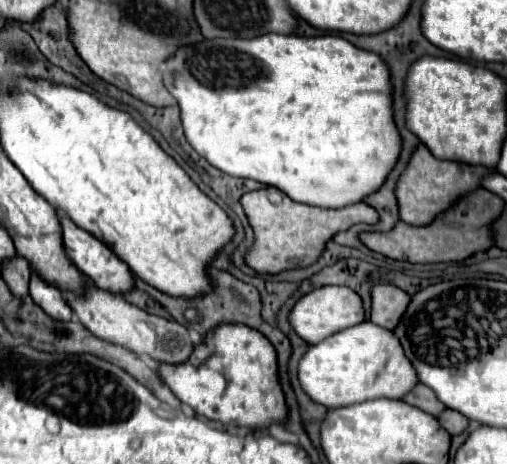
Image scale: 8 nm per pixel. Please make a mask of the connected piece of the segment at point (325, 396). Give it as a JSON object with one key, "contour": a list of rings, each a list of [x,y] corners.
{"contour":[[[361,322],[345,328],[327,340],[309,346],[297,366],[297,378],[303,392],[325,408],[349,406],[373,398],[399,400],[417,384],[415,370],[405,358],[399,340],[391,330],[373,322]]]}

